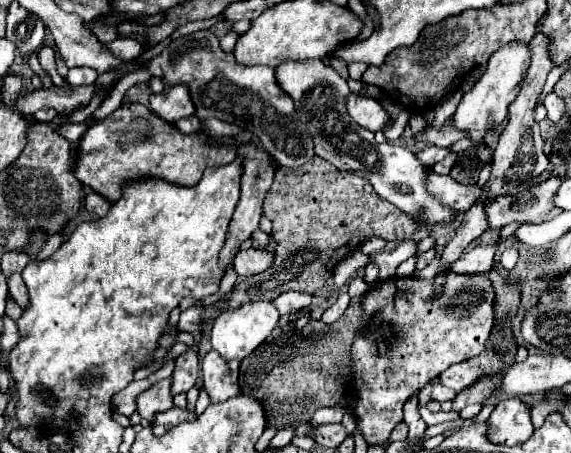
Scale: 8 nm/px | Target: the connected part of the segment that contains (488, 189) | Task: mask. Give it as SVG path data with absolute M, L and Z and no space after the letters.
M535 36L529 42L529 46L531 46L531 66L529 66L529 72L527 72L527 76L521 84L521 92L517 94L517 98L509 106L509 124L499 134L499 144L493 152L491 178L481 188L485 200L497 198L497 196L503 196L503 194L511 194L511 180L527 180L529 176L531 178L539 176L549 166L549 160L543 152L543 138L541 138L539 126L533 120L533 108L535 108L537 96L541 94L541 88L545 84L545 78L547 78L549 70L555 66L555 62L551 60L551 54L549 54L549 44L551 44L549 36Z

